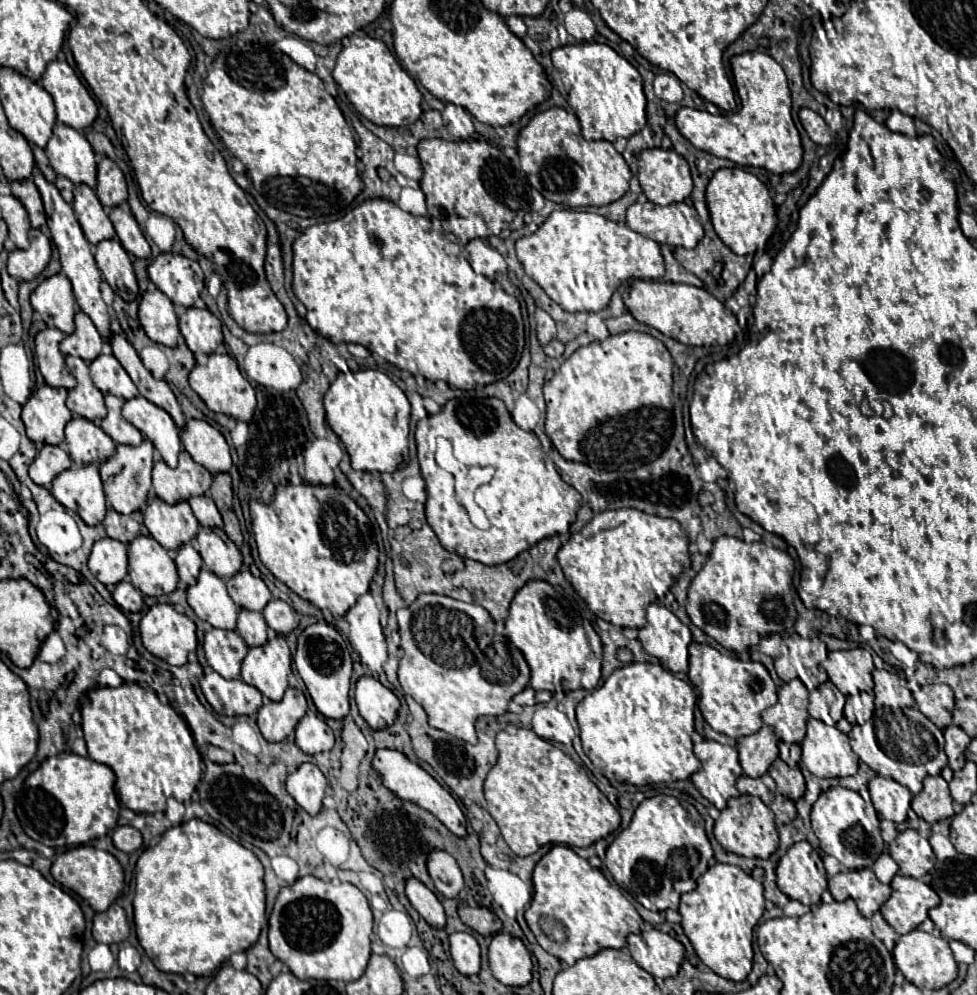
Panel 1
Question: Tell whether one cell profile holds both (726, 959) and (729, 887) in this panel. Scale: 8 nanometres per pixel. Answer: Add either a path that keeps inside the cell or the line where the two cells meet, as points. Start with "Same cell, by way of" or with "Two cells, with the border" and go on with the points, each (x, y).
Same cell, by way of (710, 930), (716, 896)

